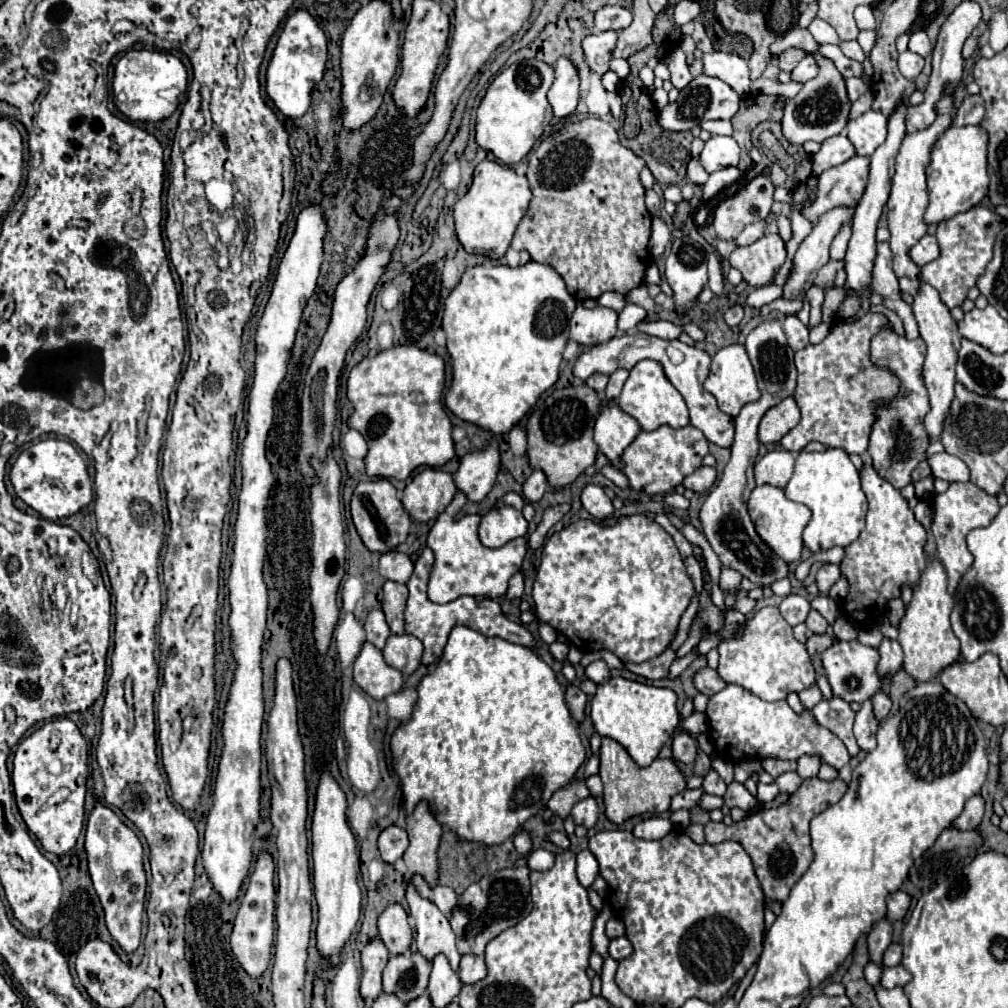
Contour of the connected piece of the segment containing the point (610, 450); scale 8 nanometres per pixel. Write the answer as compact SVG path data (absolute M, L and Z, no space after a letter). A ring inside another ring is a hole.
M616 399L602 403L594 425L594 441L600 447L600 451L606 453L610 465L622 467L620 455L636 439L638 433L640 433L638 421L632 415L624 413Z

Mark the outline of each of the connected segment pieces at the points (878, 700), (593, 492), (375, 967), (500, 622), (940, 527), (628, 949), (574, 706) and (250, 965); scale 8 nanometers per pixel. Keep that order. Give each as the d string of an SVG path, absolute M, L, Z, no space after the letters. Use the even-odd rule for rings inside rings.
M878 691L872 697L872 709L874 709L874 717L878 721L882 721L890 713L890 707L892 707L892 701L890 701L890 697L884 691Z
M592 483L584 485L582 495L580 495L580 501L582 501L582 507L592 517L596 517L596 519L604 519L604 517L608 517L608 515L614 513L614 507L612 507L610 497L598 485L592 485Z
M380 937L368 941L362 949L362 977L360 977L360 995L370 1007L372 1001L382 993L382 969L388 963L388 949Z
M424 547L424 551L420 553L418 561L416 561L416 567L414 567L414 573L408 581L408 589L410 589L410 597L408 597L408 605L406 605L406 633L418 637L422 643L424 643L424 655L422 655L422 663L424 665L434 665L442 651L444 651L444 645L448 641L448 635L452 631L452 627L456 625L464 625L464 627L470 627L486 637L502 637L510 643L518 643L518 645L526 645L526 647L534 647L534 637L530 635L530 631L510 619L504 617L500 605L494 601L494 599L478 599L478 597L468 597L468 595L462 595L460 599L454 599L450 603L432 603L428 597L426 597L426 587L428 587L428 577L430 577L430 569L432 569L432 549L430 547Z
M950 483L946 493L938 493L934 497L934 519L932 519L932 533L938 545L938 559L944 563L948 573L948 591L950 595L956 593L956 585L960 577L972 565L972 553L966 547L966 535L976 529L992 523L992 517L998 513L998 499L988 495L984 489L976 487L974 483Z
M616 937L610 941L610 949L608 949L610 957L616 961L622 961L626 957L632 955L632 943L626 937Z
M568 685L568 687L566 687L566 705L568 705L572 717L574 717L578 723L584 721L586 699L588 699L588 697L586 697L586 693L584 693L580 687L576 687L576 685Z
M262 853L254 865L254 873L250 875L250 885L248 891L240 903L232 937L230 937L230 947L242 969L252 977L260 979L264 971L268 969L270 955L272 955L272 941L274 941L274 861L270 853Z

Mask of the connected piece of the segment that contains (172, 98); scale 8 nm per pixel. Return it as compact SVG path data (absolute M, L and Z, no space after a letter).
M128 51L122 55L122 59L116 65L114 73L114 105L120 113L124 113L130 121L138 123L158 123L166 117L170 117L180 101L184 99L188 87L188 75L182 65L182 61L166 51Z

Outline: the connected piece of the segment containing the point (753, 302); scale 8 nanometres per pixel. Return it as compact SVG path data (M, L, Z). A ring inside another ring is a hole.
M770 283L770 285L766 285L766 287L754 289L754 291L746 297L746 305L748 305L748 307L762 307L762 305L768 305L768 303L776 301L780 295L782 295L782 287Z

